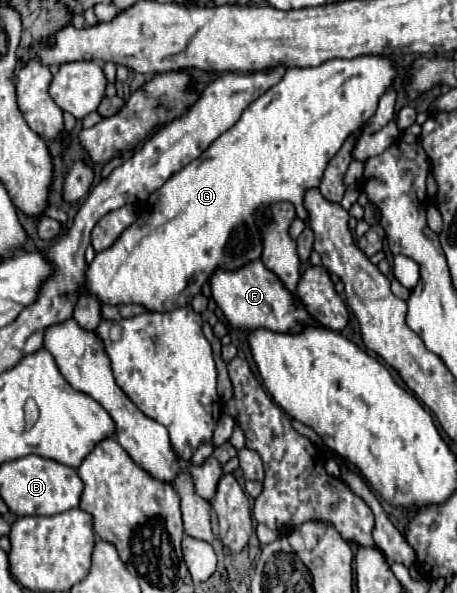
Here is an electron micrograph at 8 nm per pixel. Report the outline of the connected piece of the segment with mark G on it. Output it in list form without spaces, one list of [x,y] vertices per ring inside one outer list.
[[[378,55],[354,59],[332,59],[316,67],[292,67],[284,77],[258,97],[240,121],[222,133],[198,159],[174,173],[144,203],[134,225],[126,227],[112,247],[94,255],[86,265],[80,295],[92,295],[108,305],[142,305],[148,311],[170,311],[190,305],[208,279],[218,271],[238,271],[262,257],[262,237],[254,223],[254,213],[262,205],[288,201],[296,207],[296,217],[306,221],[304,191],[318,187],[328,161],[342,143],[374,115],[380,95],[396,77],[394,63]]]

